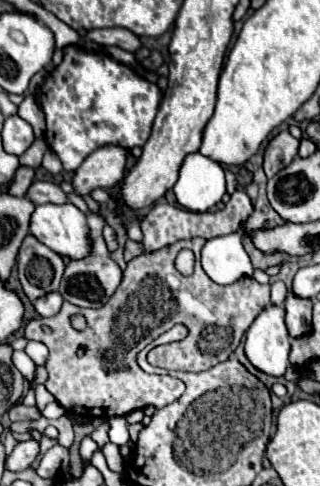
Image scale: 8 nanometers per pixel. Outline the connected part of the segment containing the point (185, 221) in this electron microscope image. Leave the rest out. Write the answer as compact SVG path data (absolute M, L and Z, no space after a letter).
M234 191L230 201L226 203L226 207L222 211L216 211L216 213L194 213L188 209L178 209L170 203L156 203L156 205L152 205L148 215L140 223L142 233L144 233L142 245L144 245L144 251L156 251L160 247L172 245L172 243L182 241L182 239L192 239L192 237L214 239L220 235L230 235L230 233L236 233L240 229L242 221L248 221L250 213L252 213L252 203L250 203L246 191Z

